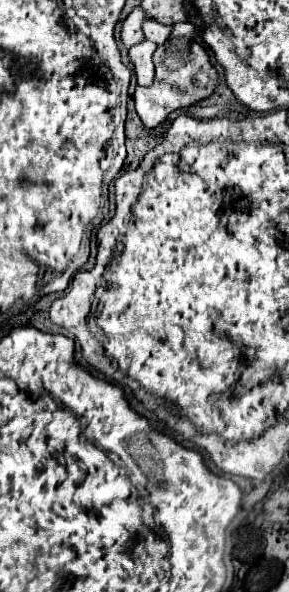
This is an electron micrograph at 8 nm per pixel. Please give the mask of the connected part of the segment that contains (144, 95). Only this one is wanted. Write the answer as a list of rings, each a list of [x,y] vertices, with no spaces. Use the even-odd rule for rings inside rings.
[[[175,23],[173,25],[173,33],[169,35],[167,43],[163,43],[161,47],[157,47],[153,61],[155,61],[155,81],[151,87],[141,87],[137,85],[135,89],[135,109],[143,121],[145,127],[157,127],[163,119],[167,119],[169,113],[177,111],[177,109],[185,109],[191,105],[197,105],[199,101],[211,97],[219,85],[219,73],[211,63],[211,57],[207,53],[207,49],[201,43],[199,37],[199,27],[195,27],[193,23]],[[199,71],[205,71],[211,81],[205,89],[199,89],[195,85],[195,75]]]

